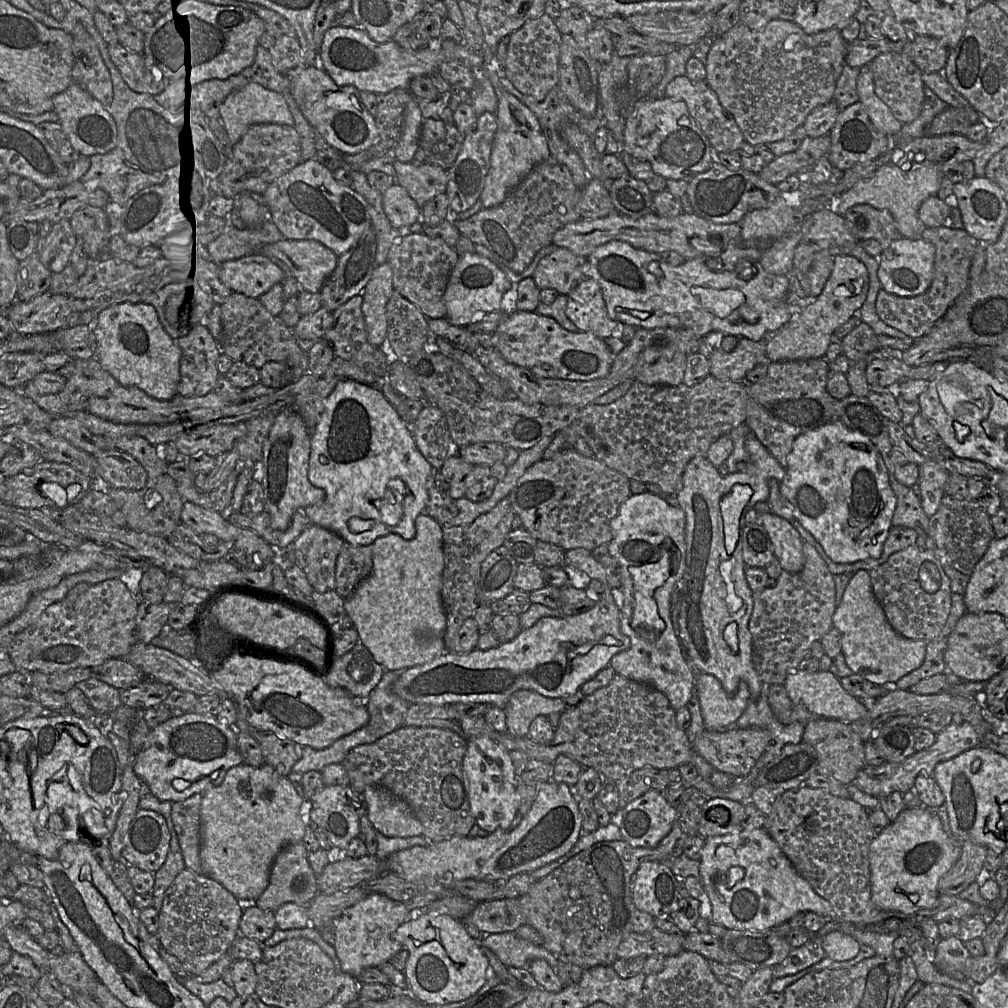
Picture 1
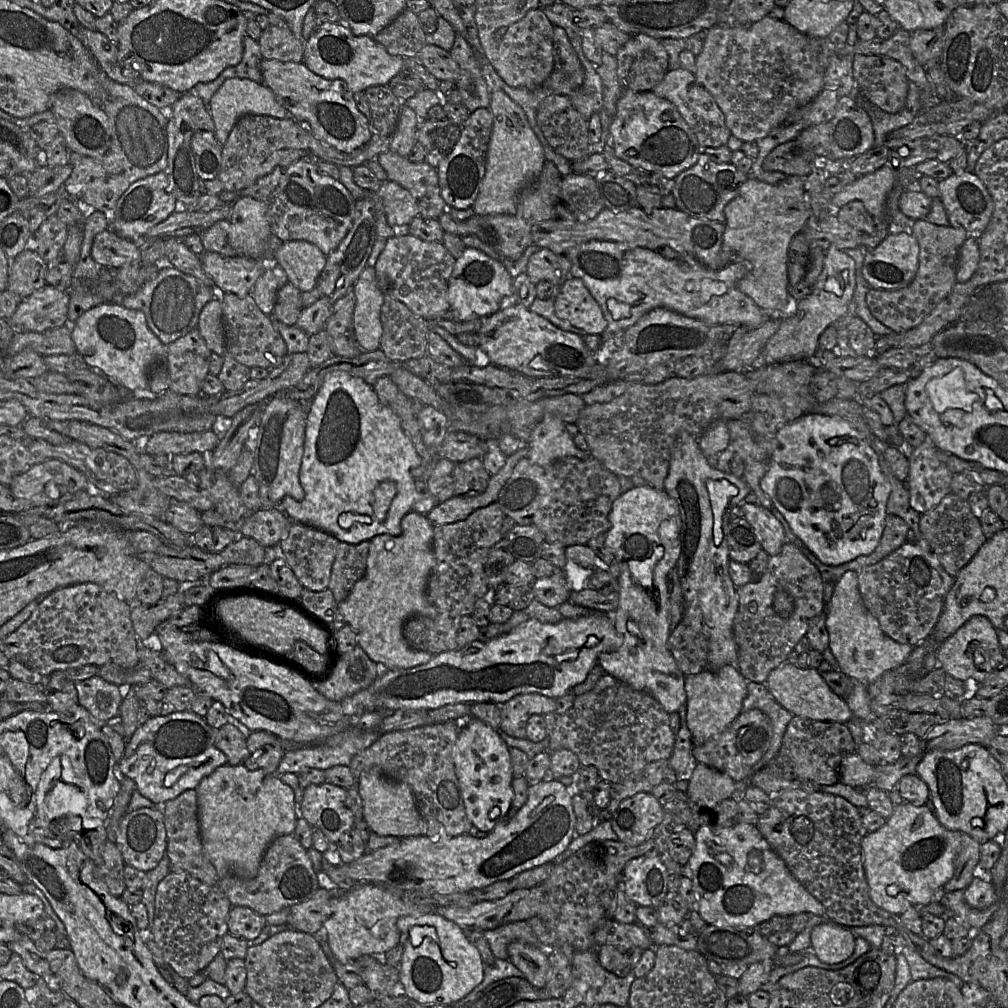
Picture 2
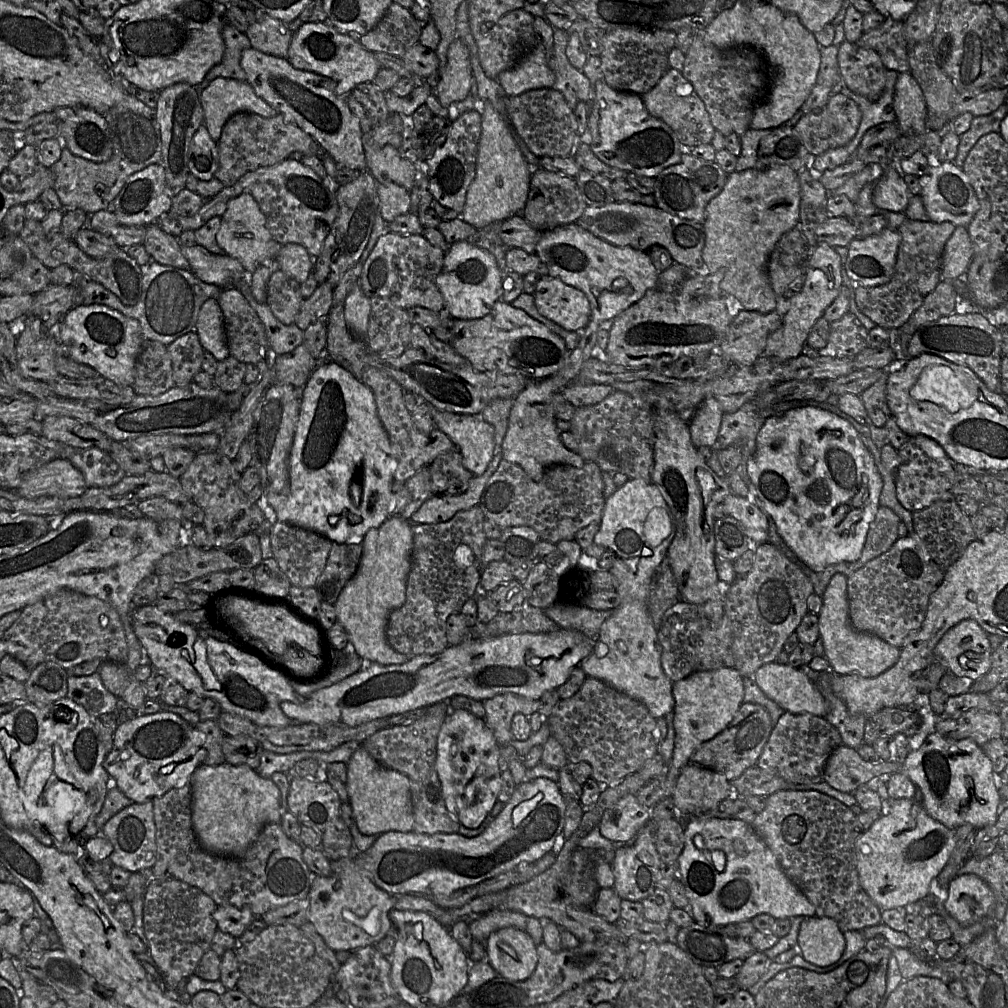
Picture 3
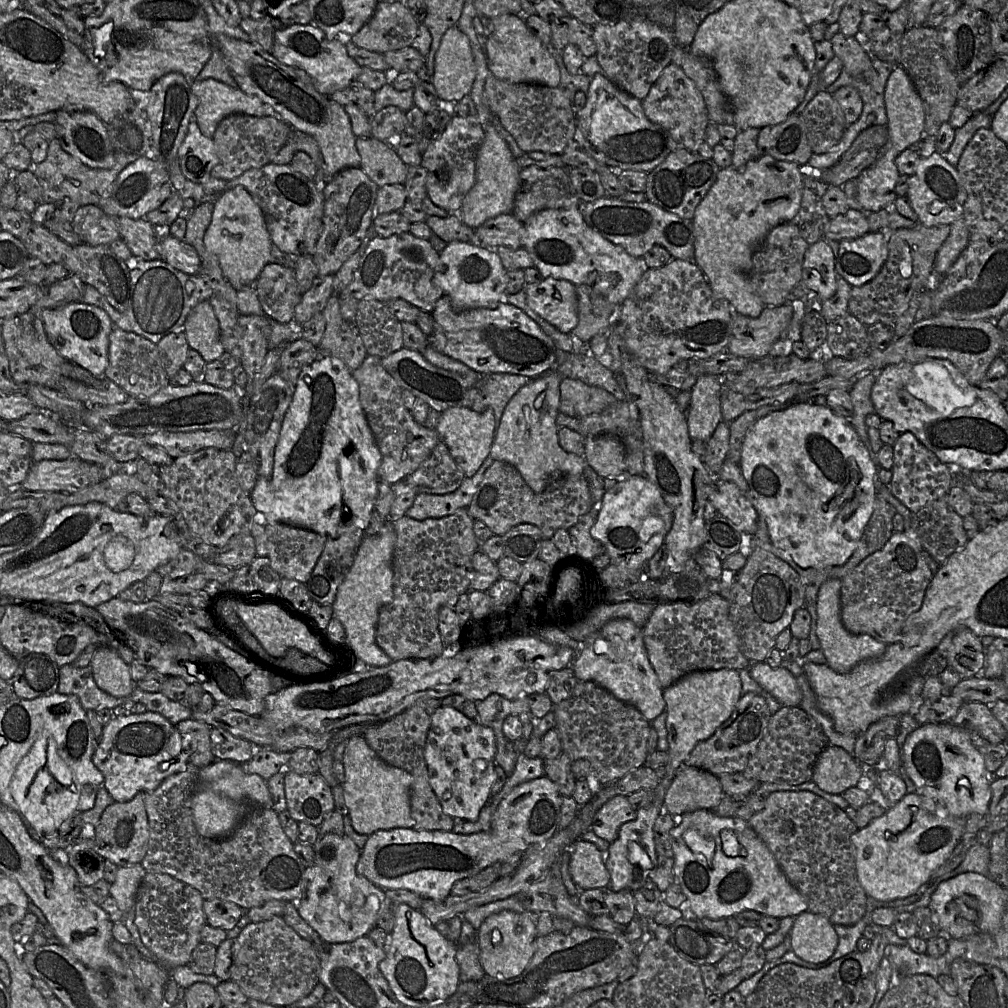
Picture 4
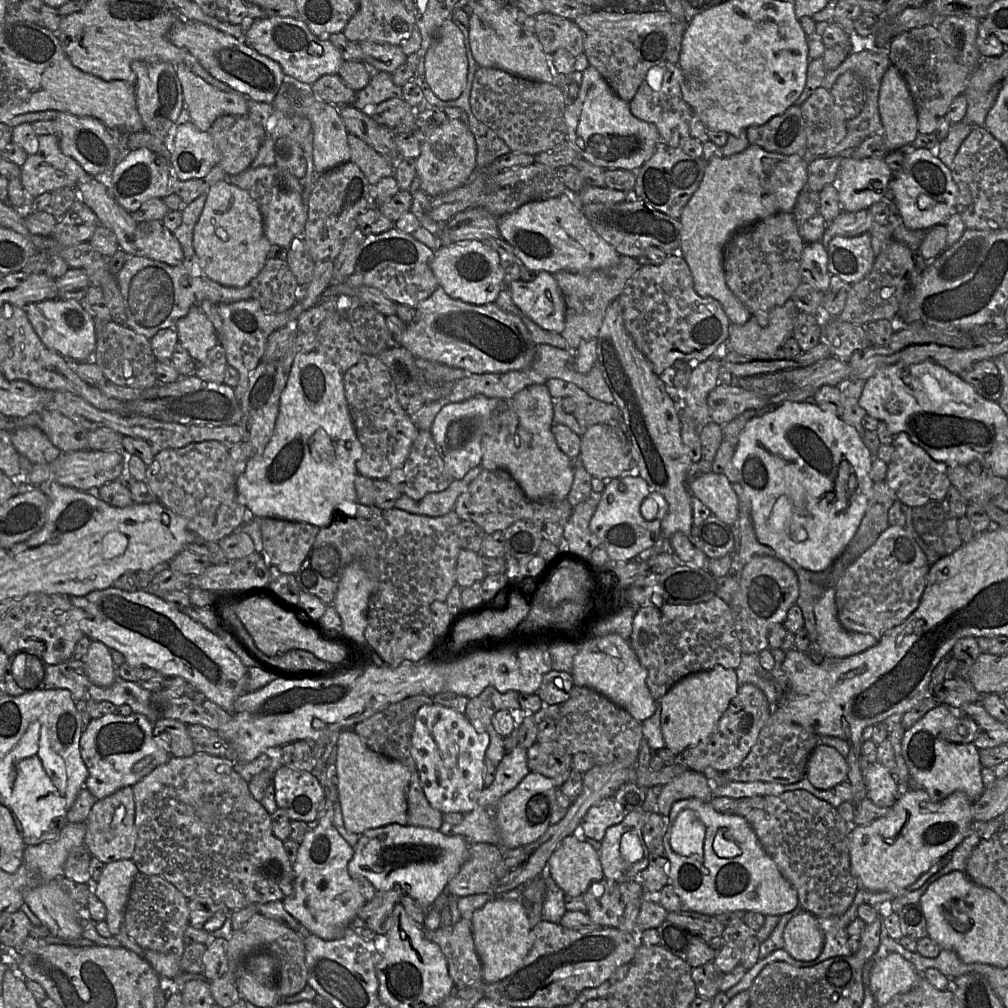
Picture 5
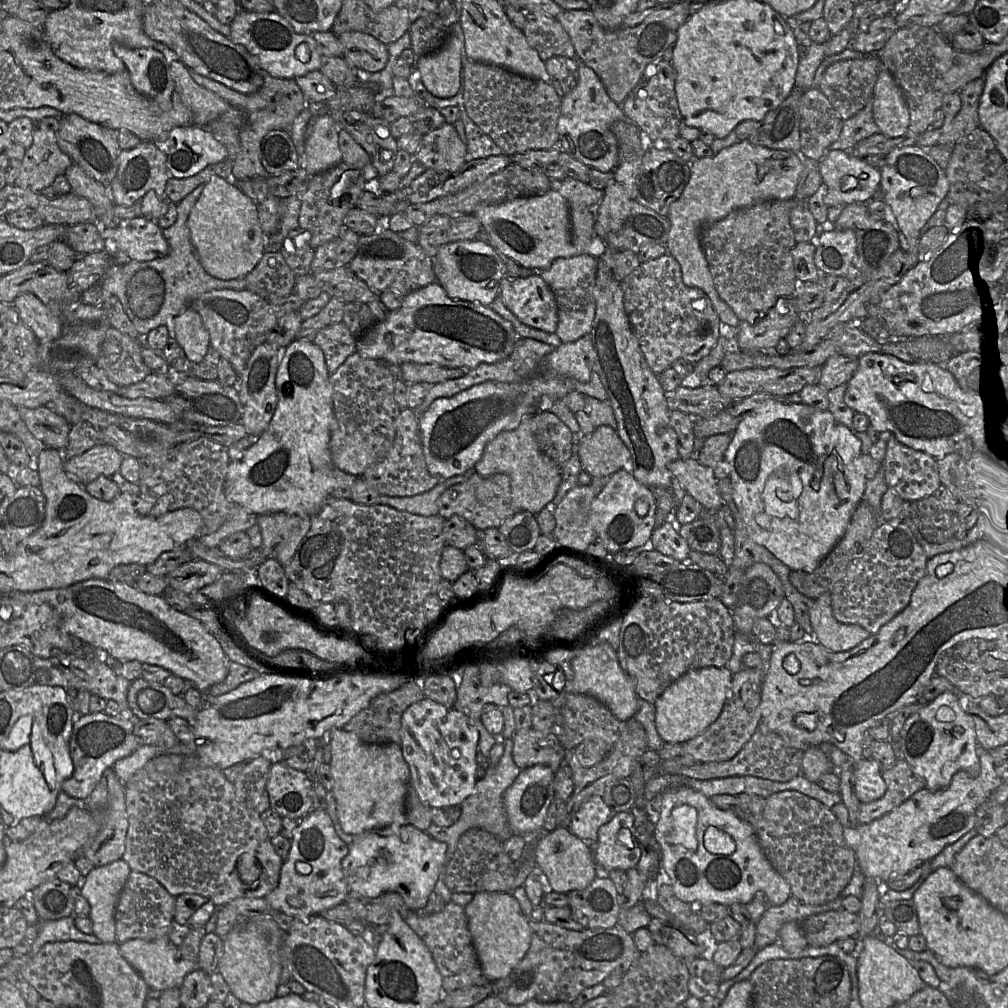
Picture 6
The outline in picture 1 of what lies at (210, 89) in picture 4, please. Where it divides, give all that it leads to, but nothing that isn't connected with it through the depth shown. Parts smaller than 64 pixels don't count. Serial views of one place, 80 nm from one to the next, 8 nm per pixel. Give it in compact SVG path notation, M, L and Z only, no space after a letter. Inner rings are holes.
M249 83L232 92L220 107L224 128L232 144L237 143L255 124L281 124L295 126L294 118L283 94L264 88L257 83Z

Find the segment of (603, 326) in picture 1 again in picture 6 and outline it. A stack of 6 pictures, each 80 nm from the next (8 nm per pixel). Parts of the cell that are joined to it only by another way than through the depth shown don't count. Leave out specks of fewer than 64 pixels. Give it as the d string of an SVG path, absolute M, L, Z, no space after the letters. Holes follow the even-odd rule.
M539 271L527 278L504 277L500 282L499 296L522 323L547 333L556 333L558 306Z

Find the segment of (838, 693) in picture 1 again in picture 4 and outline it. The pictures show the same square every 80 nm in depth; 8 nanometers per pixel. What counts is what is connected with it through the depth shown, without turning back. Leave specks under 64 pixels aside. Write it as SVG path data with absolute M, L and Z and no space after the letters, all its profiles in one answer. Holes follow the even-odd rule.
M754 662L749 667L752 678L782 706L799 707L802 692L797 679L785 668L772 668L765 662Z

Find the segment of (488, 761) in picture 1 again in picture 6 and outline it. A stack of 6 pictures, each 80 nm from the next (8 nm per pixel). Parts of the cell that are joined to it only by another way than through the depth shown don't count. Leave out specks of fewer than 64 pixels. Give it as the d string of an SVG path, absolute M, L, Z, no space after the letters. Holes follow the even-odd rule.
M423 698L422 700L410 705L402 715L401 719L401 750L403 757L408 764L410 771L410 783L415 788L419 798L426 805L431 808L440 808L440 807L448 807L448 806L460 806L462 802L468 798L475 790L476 782L477 782L477 762L476 755L478 752L478 742L479 742L479 732L475 727L473 727L467 716L457 710L454 707L446 707L440 703L437 703L431 699Z

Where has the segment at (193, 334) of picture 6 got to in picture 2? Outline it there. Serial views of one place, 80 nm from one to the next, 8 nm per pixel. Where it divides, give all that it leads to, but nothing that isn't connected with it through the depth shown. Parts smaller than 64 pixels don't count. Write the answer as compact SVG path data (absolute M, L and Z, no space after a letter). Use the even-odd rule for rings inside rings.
M211 299L203 307L196 329L212 353L219 356L226 354L221 303L218 299Z

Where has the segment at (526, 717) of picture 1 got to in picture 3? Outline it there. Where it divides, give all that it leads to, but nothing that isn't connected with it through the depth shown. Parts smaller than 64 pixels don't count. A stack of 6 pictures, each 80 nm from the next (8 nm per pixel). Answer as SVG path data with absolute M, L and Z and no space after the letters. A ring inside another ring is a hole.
M512 693L498 694L482 702L485 709L483 719L501 748L514 739L511 732L514 715L530 716L541 707L540 699L530 699Z

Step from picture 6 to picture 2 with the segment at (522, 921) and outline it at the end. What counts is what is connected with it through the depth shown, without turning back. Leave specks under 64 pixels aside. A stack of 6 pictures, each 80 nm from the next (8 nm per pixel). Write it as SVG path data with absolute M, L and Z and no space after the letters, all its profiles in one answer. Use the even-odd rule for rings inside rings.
M512 942L507 951L507 960L522 972L524 979L535 987L545 986L550 971L546 952L522 942Z

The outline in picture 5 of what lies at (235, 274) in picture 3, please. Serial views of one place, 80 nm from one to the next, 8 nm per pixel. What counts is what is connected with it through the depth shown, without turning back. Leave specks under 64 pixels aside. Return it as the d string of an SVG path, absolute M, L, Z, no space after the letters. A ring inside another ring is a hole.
M157 220L138 223L134 243L138 254L178 266L183 262L184 253L179 241Z

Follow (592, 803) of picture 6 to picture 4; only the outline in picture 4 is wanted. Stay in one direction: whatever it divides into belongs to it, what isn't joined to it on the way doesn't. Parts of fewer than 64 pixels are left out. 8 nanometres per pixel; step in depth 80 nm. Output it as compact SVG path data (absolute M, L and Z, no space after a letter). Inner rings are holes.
M615 796L598 810L590 830L611 843L617 838L620 827L636 816L637 812L631 807L627 796Z

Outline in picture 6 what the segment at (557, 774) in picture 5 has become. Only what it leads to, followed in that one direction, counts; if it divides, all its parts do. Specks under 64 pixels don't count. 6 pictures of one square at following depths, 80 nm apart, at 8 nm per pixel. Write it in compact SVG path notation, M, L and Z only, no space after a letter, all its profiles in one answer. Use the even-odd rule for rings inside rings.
M530 728L516 732L512 741L512 757L521 770L544 765L556 772L564 763L566 749L553 732Z

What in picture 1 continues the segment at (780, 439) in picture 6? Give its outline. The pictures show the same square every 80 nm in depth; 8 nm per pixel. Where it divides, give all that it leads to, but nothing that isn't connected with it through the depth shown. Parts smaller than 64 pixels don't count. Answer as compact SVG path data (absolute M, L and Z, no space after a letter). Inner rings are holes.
M840 422L819 426L799 435L787 456L786 473L780 482L781 494L790 502L799 523L809 531L825 554L837 563L878 558L893 526L897 498L882 458L871 441Z

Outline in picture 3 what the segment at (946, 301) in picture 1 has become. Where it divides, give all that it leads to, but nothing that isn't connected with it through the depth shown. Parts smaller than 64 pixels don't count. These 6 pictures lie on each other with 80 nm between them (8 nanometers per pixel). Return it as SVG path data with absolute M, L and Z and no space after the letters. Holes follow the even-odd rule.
M906 221L897 229L901 235L895 272L891 280L879 286L861 287L853 290L854 301L859 311L876 325L885 328L900 328L921 306L925 297L942 281L942 254L946 242L956 226L952 223L931 221Z

